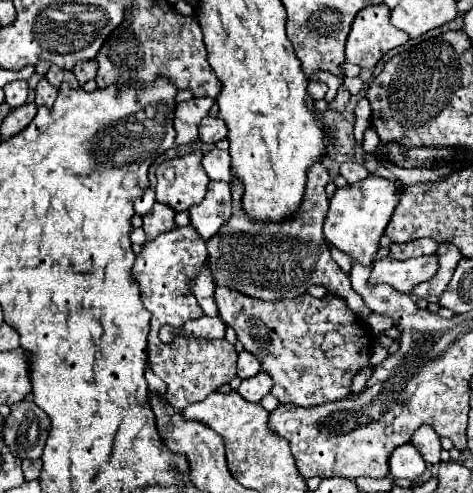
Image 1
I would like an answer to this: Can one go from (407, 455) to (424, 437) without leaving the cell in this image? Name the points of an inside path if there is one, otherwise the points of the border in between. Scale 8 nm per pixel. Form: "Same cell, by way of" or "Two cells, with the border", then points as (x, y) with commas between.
Two cells, with the border (410, 442), (422, 454), (422, 457), (424, 458), (424, 461), (426, 461), (427, 464)

